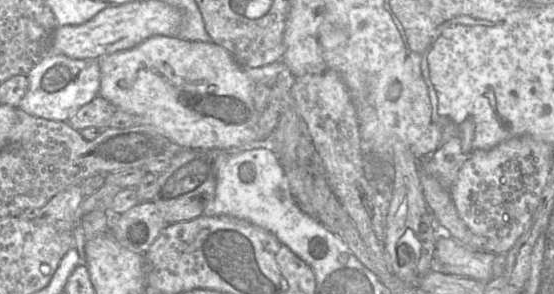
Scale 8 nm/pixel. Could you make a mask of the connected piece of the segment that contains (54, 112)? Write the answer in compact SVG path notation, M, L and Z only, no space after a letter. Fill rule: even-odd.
M47 54L27 74L28 90L18 108L35 117L67 121L82 106L99 96L100 74L97 59L78 60Z

